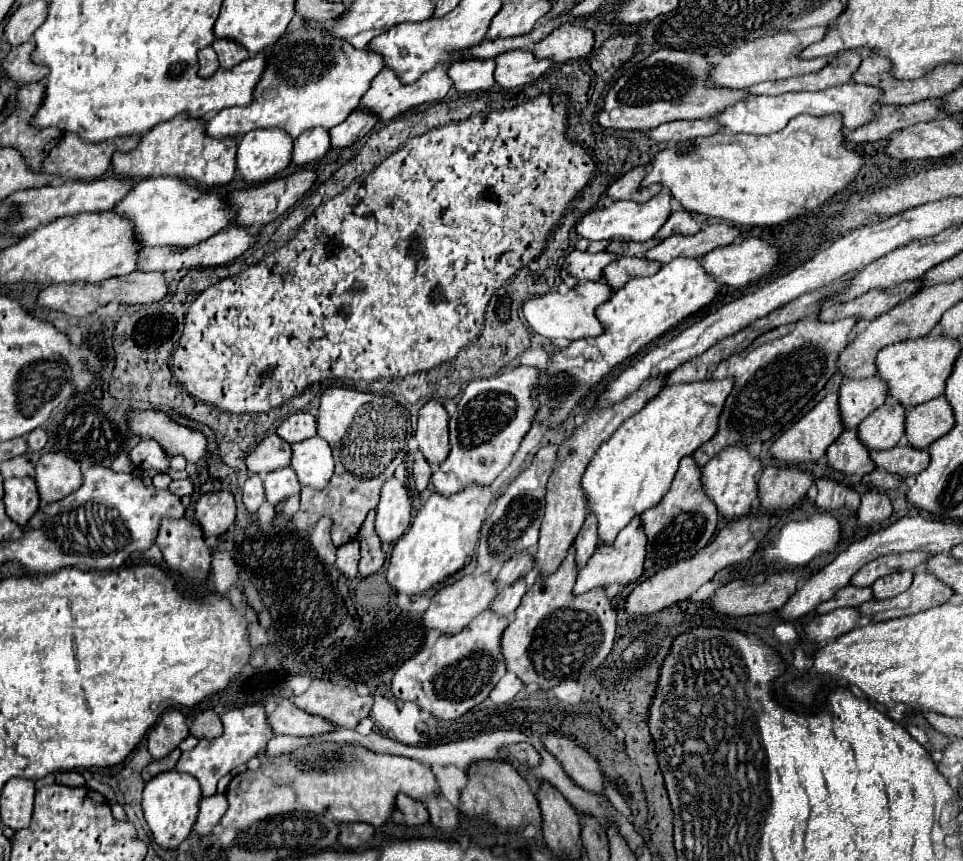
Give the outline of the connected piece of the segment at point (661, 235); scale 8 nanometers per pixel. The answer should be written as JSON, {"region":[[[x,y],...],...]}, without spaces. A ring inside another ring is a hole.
{"region":[[[675,211],[667,223],[659,229],[657,233],[657,239],[667,239],[669,235],[675,235],[675,233],[685,233],[685,235],[695,235],[699,231],[699,225],[697,221],[693,219],[691,213],[687,211]]]}

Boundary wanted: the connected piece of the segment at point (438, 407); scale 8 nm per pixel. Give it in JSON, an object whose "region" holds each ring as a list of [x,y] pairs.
{"region":[[[429,401],[419,411],[415,439],[419,443],[419,451],[427,459],[429,465],[437,467],[449,455],[449,433],[447,433],[447,411],[441,403]]]}

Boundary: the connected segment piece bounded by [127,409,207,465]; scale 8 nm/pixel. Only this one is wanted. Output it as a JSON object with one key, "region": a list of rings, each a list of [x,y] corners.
{"region":[[[129,409],[127,425],[135,435],[155,439],[167,455],[183,455],[191,465],[207,455],[207,437],[197,429],[179,425],[165,411]]]}

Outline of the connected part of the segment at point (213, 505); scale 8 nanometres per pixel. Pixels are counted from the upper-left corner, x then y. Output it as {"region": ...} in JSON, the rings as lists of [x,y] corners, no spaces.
{"region":[[[227,491],[205,493],[197,501],[195,515],[205,537],[219,537],[235,521],[235,499]]]}

